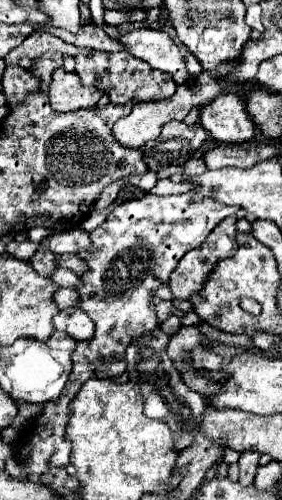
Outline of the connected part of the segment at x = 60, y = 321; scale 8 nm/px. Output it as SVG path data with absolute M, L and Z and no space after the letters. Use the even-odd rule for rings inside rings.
M66 308L58 312L58 316L54 316L54 328L60 332L66 332L76 342L90 340L90 336L94 336L92 320L78 308Z

